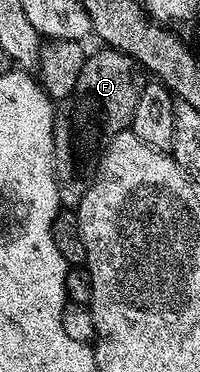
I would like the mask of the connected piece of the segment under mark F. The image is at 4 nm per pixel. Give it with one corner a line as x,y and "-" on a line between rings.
100,49
85,58
78,85
55,108
52,124
52,172
61,204
75,209
86,193
96,167
100,164
108,143
118,133
129,130
134,117
134,105
145,85
146,75
135,59
121,51

